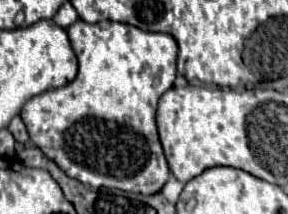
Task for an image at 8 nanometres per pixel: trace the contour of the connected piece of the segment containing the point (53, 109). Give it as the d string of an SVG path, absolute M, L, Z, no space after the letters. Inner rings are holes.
M81 19L67 27L67 35L79 59L79 73L65 87L35 95L25 103L25 107L21 109L21 119L29 131L31 141L69 177L77 179L83 185L121 189L143 195L157 193L171 173L159 143L155 111L159 97L167 89L171 89L175 81L175 39L167 33L141 31L139 27L127 23L99 21L91 25Z

